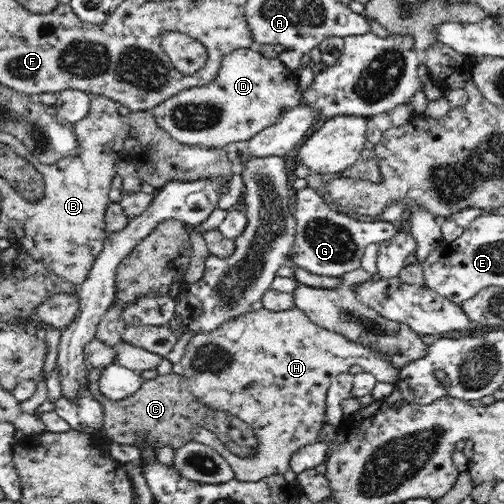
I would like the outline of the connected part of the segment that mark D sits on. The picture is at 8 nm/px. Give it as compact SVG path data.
M240 47L222 58L218 75L211 84L177 93L150 112L154 115L156 125L165 130L174 141L204 149L223 149L230 143L250 141L252 136L273 126L287 111L300 104L302 90L299 78L293 70L290 70L278 56L268 58L258 49Z

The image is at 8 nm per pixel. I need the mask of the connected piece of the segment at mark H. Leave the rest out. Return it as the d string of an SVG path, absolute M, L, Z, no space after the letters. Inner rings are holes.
M264 307L257 311L250 310L204 334L192 335L181 363L183 374L189 381L189 389L198 402L204 404L196 408L194 422L198 426L208 426L208 430L192 430L193 440L208 445L221 454L232 467L235 479L240 482L258 482L268 475L283 475L290 468L292 454L303 446L316 442L320 428L326 423L327 390L338 374L348 373L352 366L359 366L364 372L373 374L378 382L394 384L398 378L398 372L390 366L388 359L371 352L364 345L356 344L356 341L349 341L340 336L340 333L314 324L298 307L280 312ZM218 420L232 422L232 426L220 426ZM229 431L232 432L232 438L222 438L222 432ZM256 438L260 444L254 458L234 456L248 454L248 450L256 446Z

